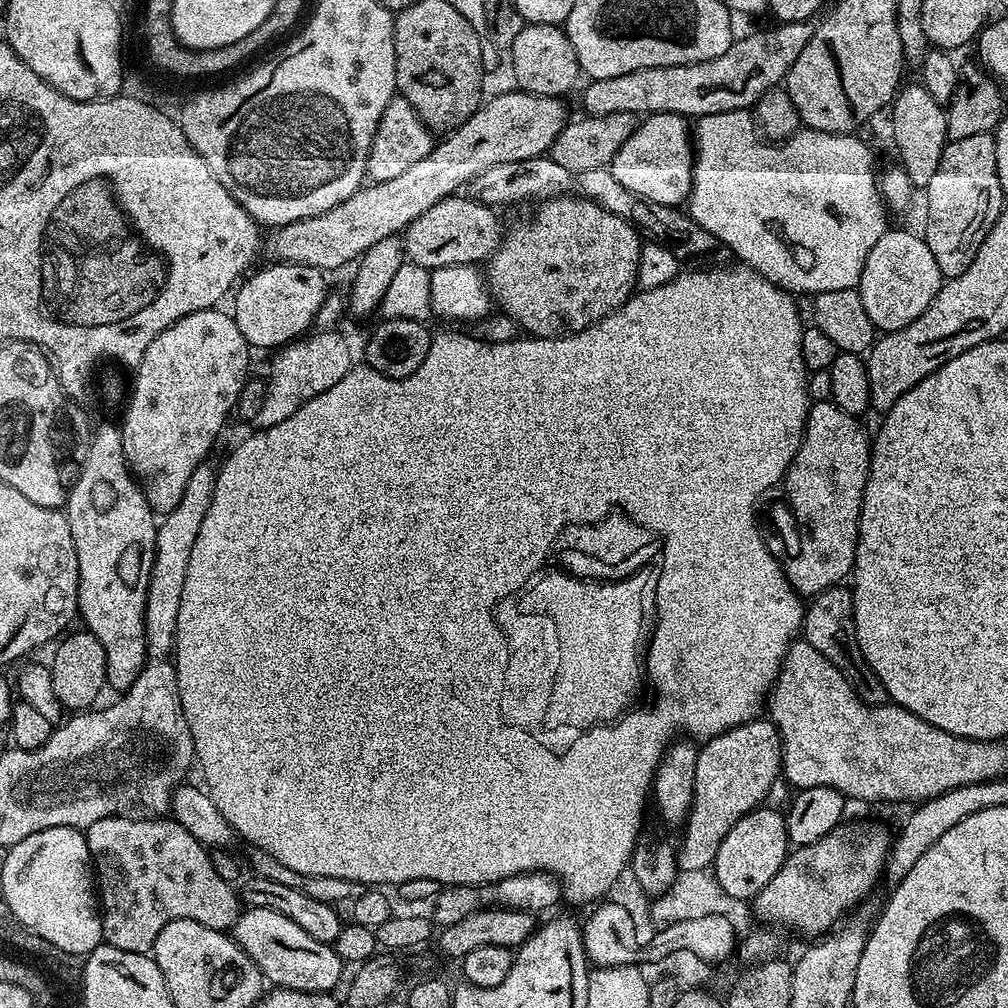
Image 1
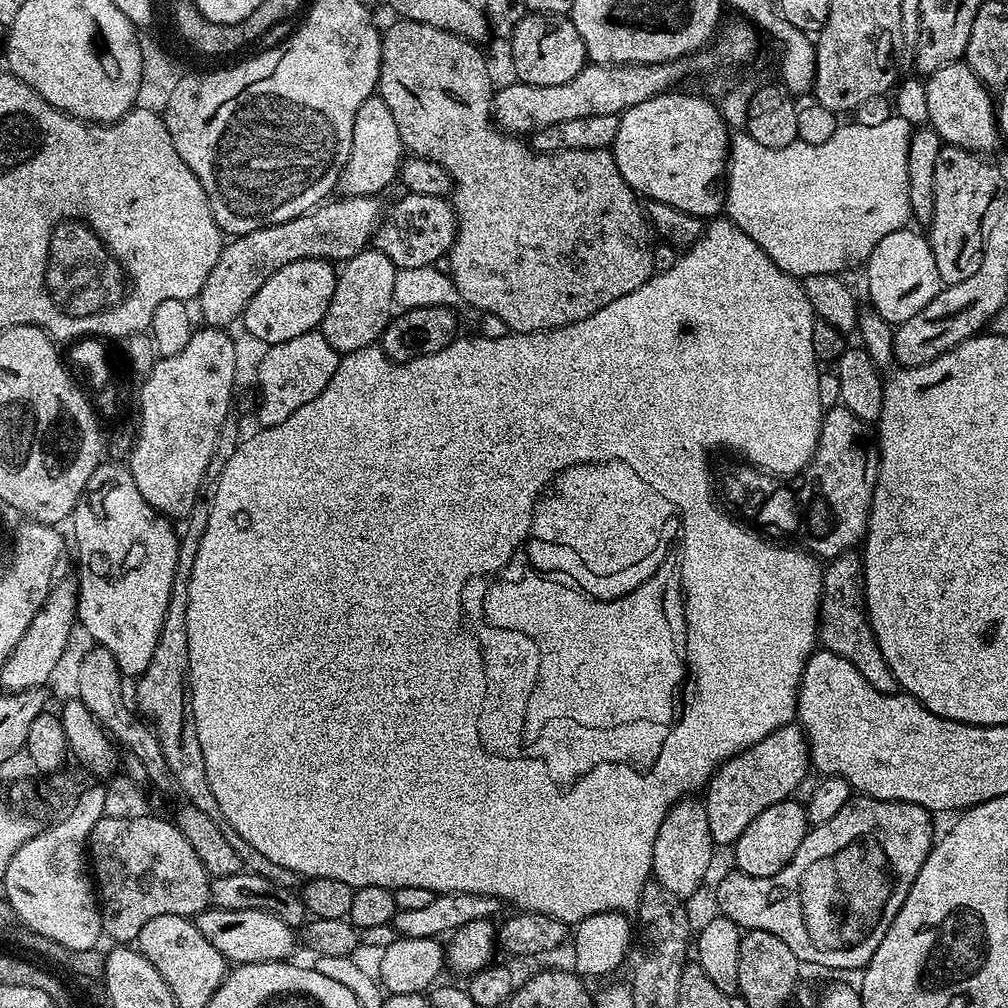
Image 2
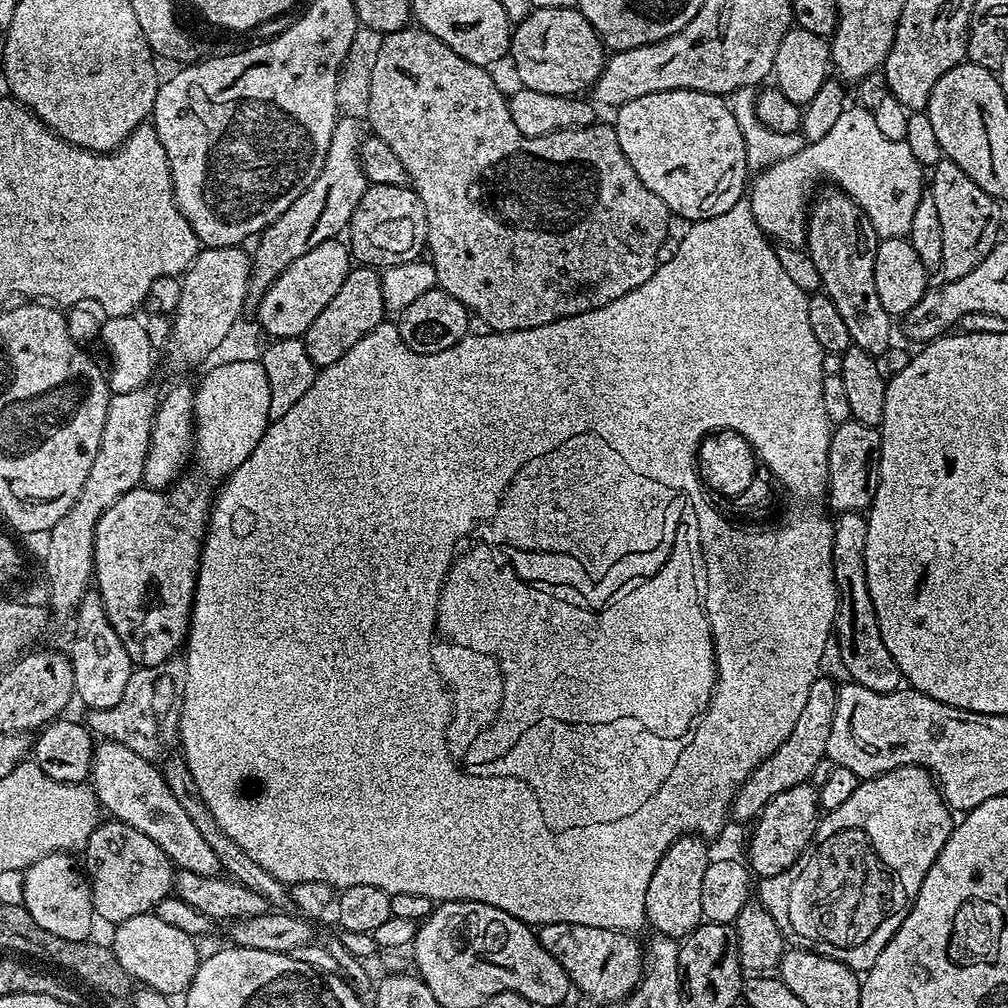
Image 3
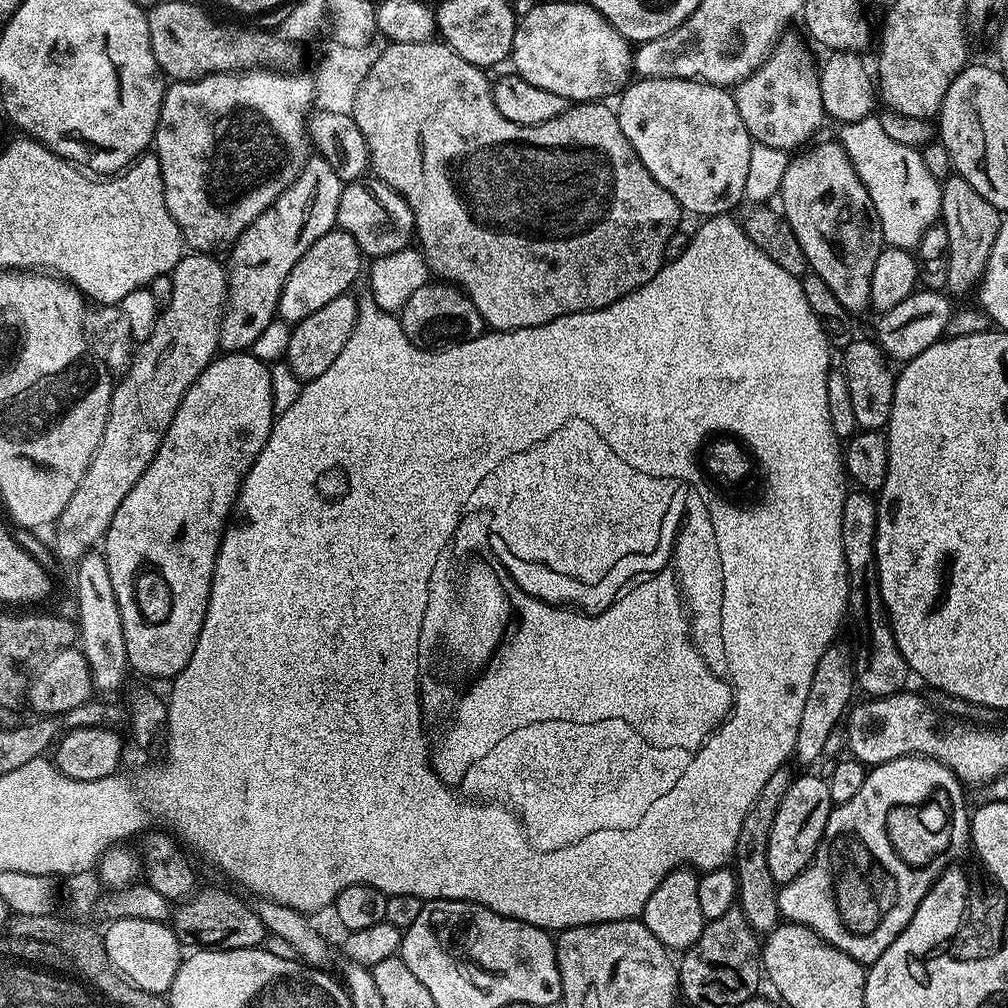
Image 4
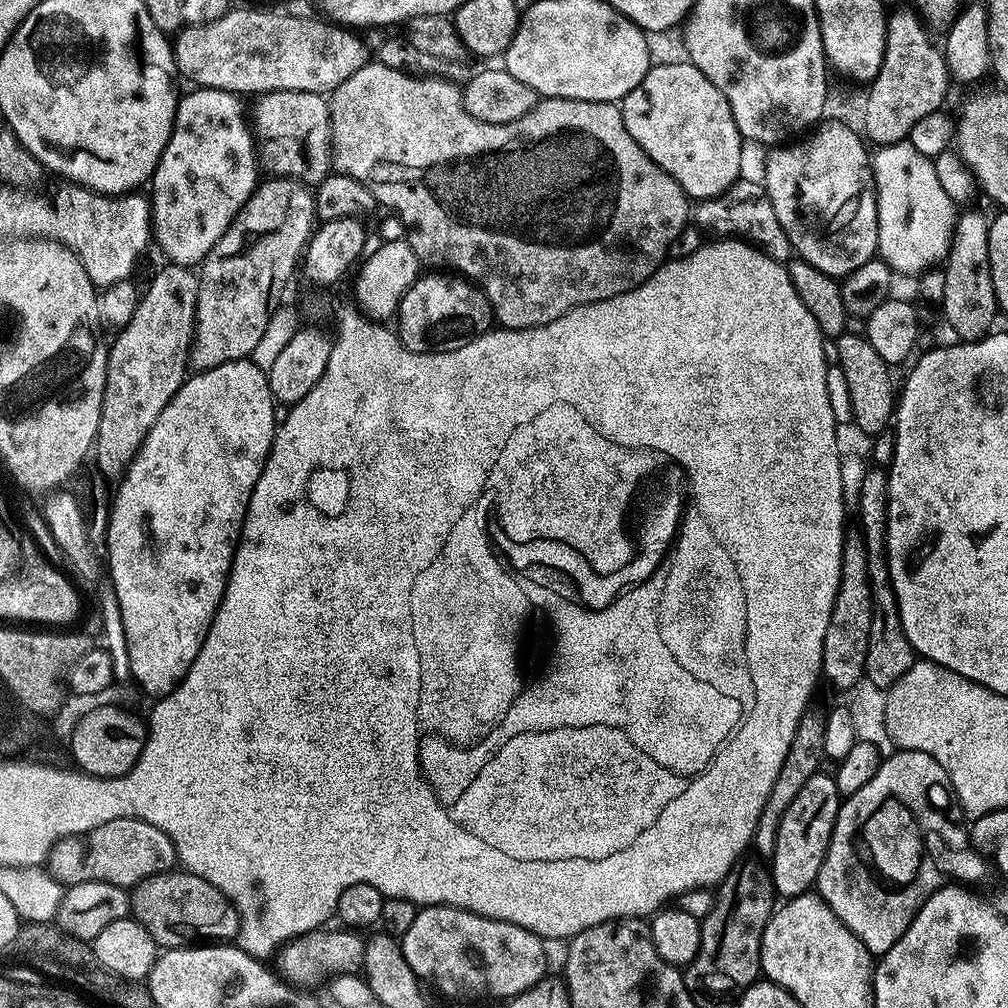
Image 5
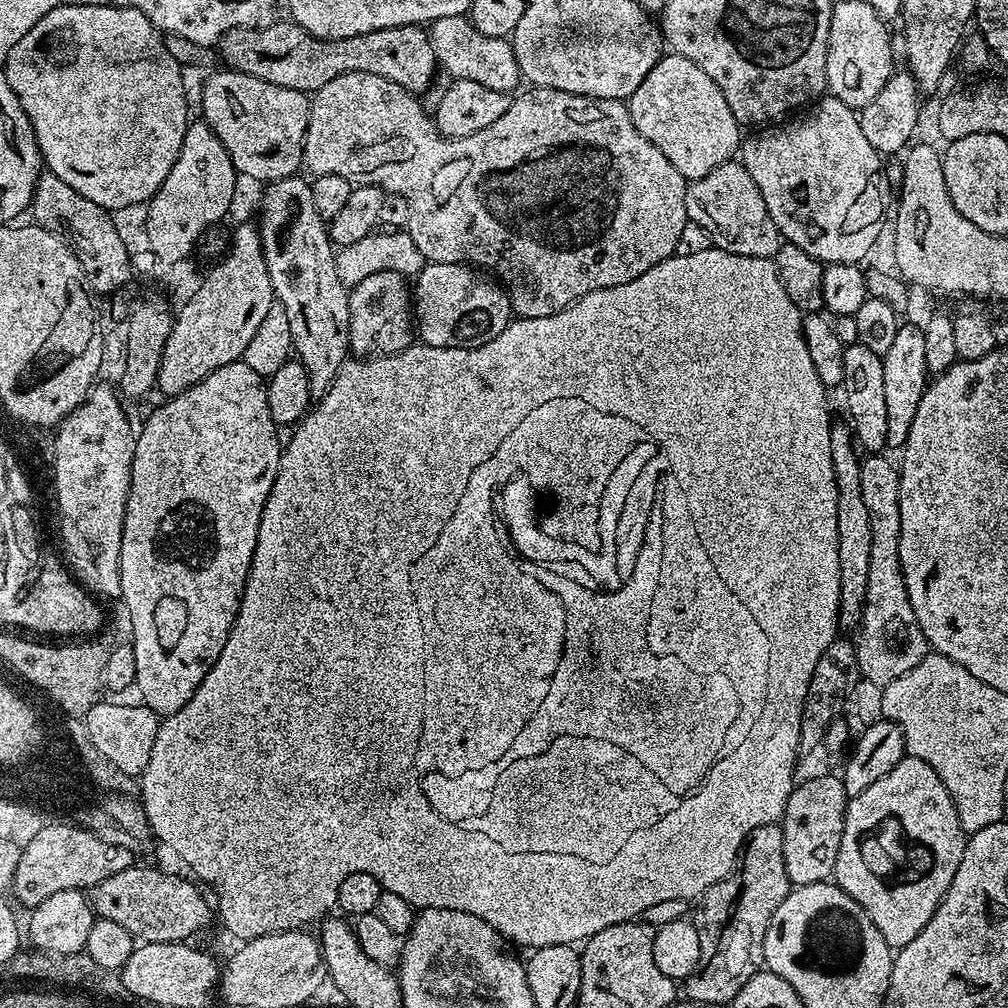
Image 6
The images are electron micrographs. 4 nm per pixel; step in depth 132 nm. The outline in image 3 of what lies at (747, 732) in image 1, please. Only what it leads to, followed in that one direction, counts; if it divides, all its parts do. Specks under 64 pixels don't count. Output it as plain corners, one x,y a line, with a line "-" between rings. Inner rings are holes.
821,674
810,686
810,695
806,697
806,707
798,717
794,730
790,730
790,738
770,754
749,776
747,784
740,787
735,800
732,801
730,816
735,820
755,821
763,812
765,806
775,796
790,790
799,784
807,784
813,778
816,767
825,763
830,742
830,730
834,730
834,712
838,706
838,684
832,681
828,674

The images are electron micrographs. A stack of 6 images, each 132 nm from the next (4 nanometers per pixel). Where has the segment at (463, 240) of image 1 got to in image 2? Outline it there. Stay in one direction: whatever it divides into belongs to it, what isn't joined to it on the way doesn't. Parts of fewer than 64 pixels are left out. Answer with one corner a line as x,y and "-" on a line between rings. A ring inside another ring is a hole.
426,194
401,195
401,200
392,209
383,213
379,226
376,227
374,248
386,254
390,262
397,268
413,268
414,266
435,265
447,257
456,237
456,211
443,196
427,196

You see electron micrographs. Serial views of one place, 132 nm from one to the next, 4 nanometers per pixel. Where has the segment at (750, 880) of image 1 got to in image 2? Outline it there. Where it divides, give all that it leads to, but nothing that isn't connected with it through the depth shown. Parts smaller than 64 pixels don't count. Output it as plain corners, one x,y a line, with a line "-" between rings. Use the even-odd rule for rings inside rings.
789,798
762,810
746,830
736,839
734,845
734,864
739,871
766,878
778,874
794,858
798,846
802,846
802,838
809,830
808,813
805,805

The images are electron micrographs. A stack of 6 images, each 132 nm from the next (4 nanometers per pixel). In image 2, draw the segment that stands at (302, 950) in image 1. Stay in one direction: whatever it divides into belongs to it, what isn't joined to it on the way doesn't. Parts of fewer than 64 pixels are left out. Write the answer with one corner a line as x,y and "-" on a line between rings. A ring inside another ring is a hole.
209,906
198,913
194,918
194,923
198,926
198,930
202,930
206,942
210,942
210,946
214,946
214,950
218,950
218,954
222,954
225,960
233,965
288,960
291,957
291,952
295,950
296,944
298,948
297,937
296,940
292,937
295,936
293,929
289,928
286,922
282,922
282,918
262,910
222,910
215,906

